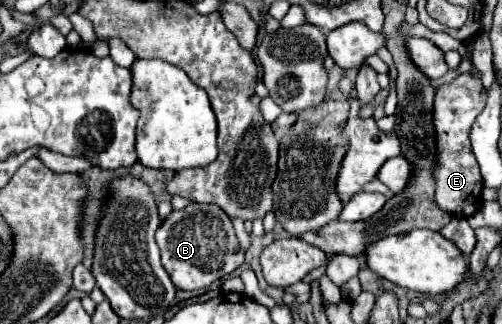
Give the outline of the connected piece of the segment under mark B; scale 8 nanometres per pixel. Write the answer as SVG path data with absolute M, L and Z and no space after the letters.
M190 203L182 211L172 211L156 231L156 243L162 251L162 265L176 289L194 291L212 281L230 275L244 261L230 217L216 205Z

